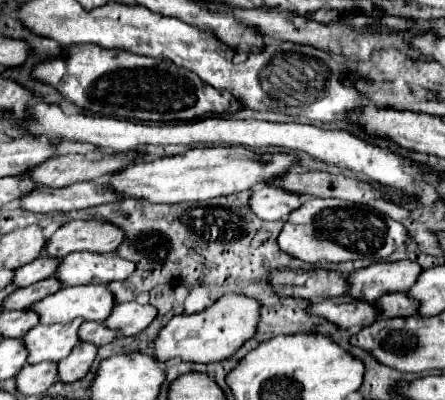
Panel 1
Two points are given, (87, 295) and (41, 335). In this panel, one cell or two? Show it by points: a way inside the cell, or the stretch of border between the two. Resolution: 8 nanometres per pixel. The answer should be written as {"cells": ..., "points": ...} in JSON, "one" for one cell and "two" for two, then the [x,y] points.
{"cells":"two","points":[[41,323],[43,325],[66,323],[74,321],[76,318],[83,318],[87,321]]}

